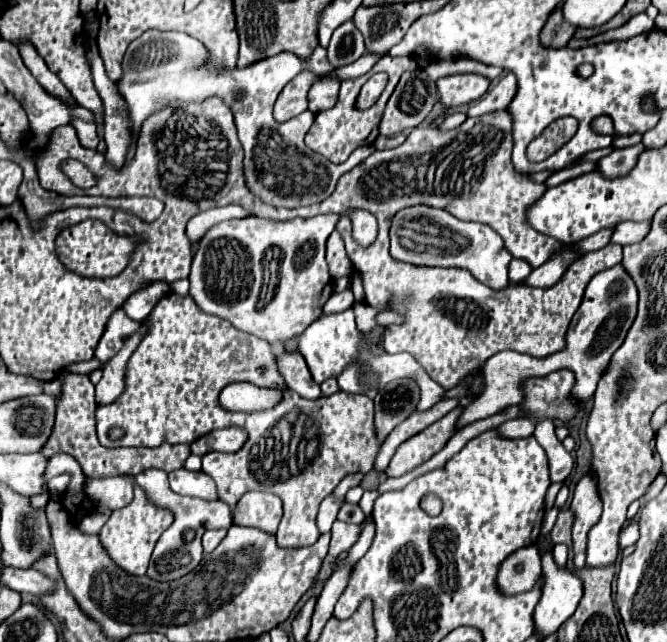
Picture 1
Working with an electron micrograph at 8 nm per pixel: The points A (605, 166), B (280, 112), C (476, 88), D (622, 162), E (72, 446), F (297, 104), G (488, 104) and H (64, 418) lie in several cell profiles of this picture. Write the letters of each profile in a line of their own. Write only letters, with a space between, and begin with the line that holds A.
A D
B F
C
E H
G

